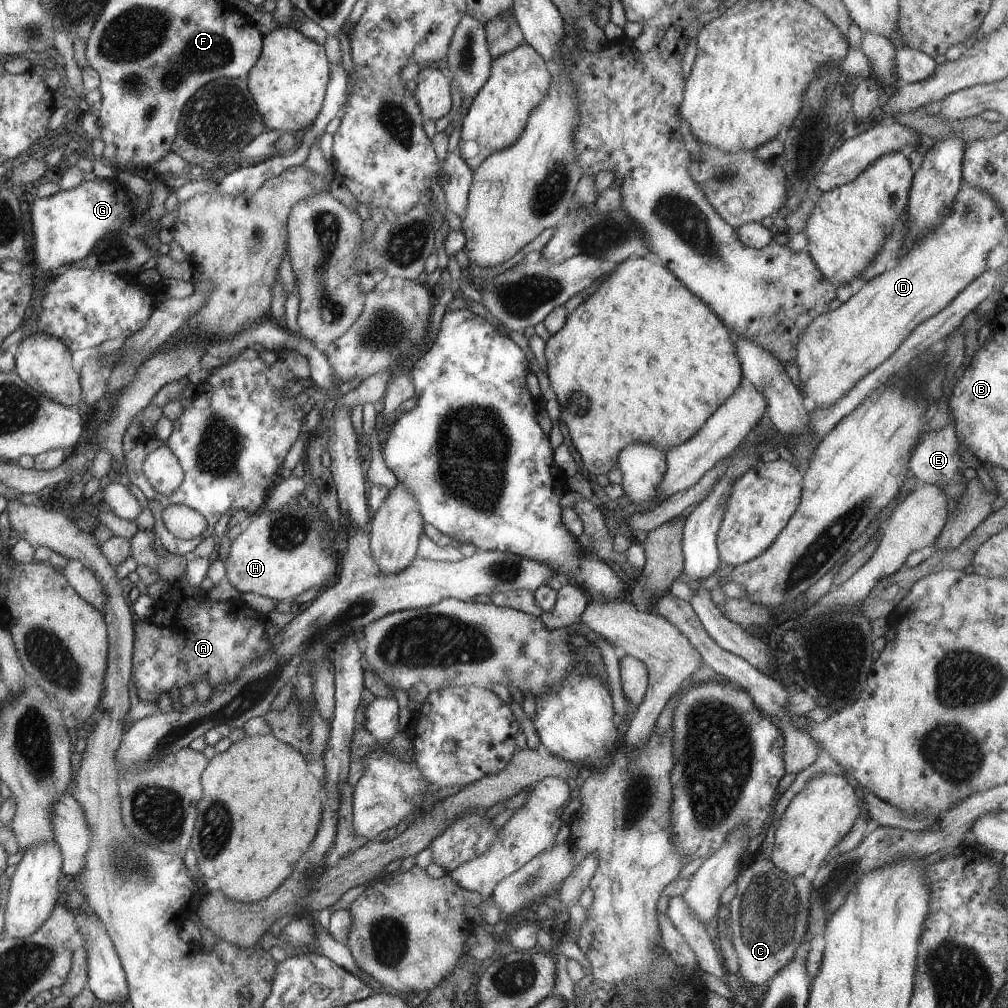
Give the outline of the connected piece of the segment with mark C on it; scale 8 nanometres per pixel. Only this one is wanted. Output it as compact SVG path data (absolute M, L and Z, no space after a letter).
M762 852L746 870L739 872L735 881L737 894L729 902L731 908L729 929L738 956L738 976L747 987L757 986L757 990L761 993L773 976L776 976L796 956L798 948L806 942L811 882L802 874L793 877L778 870L770 860L765 859Z

